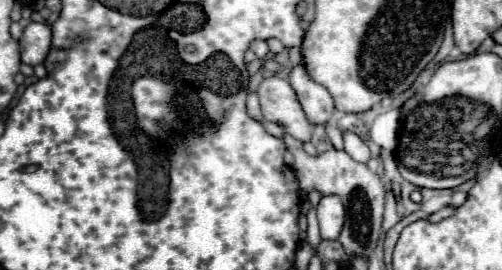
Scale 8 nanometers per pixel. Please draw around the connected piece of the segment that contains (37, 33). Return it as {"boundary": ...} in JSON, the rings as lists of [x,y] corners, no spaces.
{"boundary":[[[30,22],[24,28],[24,34],[20,38],[20,54],[22,54],[22,62],[36,66],[42,64],[48,56],[50,50],[50,26],[46,22]]]}

